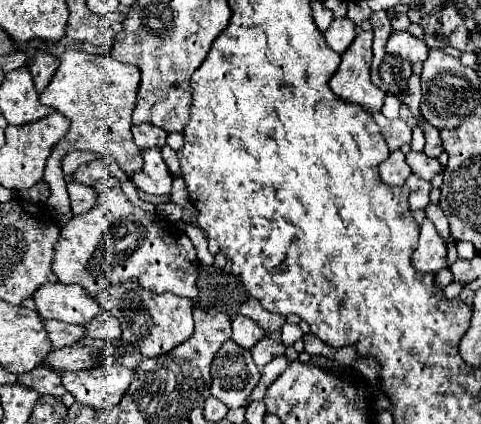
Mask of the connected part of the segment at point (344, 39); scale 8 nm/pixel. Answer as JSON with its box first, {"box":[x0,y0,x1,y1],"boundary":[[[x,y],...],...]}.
{"box":[325,17,355,53],"boundary":[[[343,17],[343,19],[333,19],[333,23],[329,25],[329,29],[325,31],[325,41],[327,45],[337,51],[343,53],[351,41],[355,39],[355,25],[351,19]]]}

